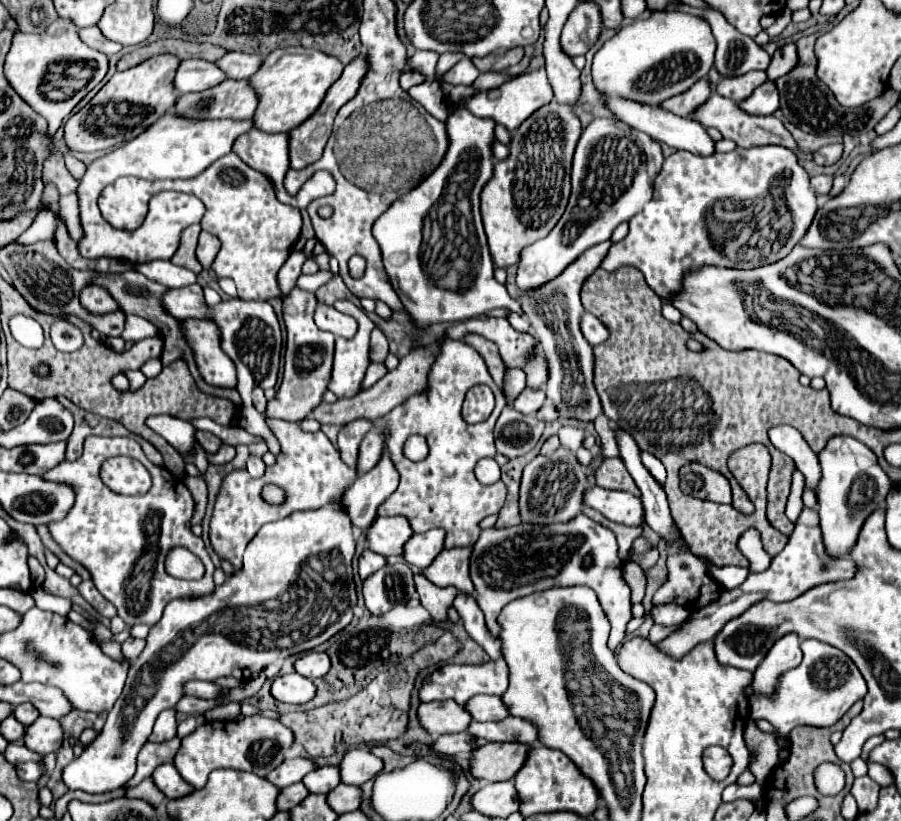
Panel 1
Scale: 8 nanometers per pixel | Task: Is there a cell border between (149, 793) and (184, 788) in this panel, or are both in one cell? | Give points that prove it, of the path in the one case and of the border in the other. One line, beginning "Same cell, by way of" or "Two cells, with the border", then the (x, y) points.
Two cells, with the border (151, 778), (151, 780), (154, 782), (154, 785), (167, 797), (167, 800)

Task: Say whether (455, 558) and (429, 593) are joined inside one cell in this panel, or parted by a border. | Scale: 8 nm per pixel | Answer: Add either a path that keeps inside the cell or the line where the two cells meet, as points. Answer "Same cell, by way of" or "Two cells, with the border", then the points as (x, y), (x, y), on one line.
Two cells, with the border (421, 571), (424, 577), (427, 577), (434, 585), (438, 587), (454, 586), (459, 592)

